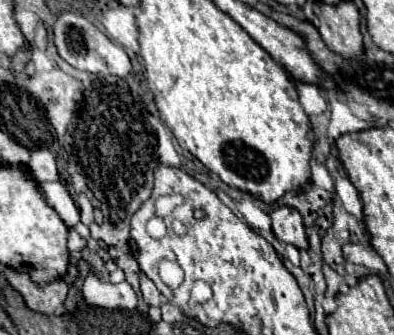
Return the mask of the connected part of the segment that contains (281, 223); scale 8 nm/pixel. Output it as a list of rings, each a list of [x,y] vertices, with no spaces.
[[[278,207],[278,209],[274,209],[270,213],[270,219],[272,219],[272,231],[280,241],[292,243],[298,249],[306,249],[308,247],[304,225],[302,225],[302,217],[300,217],[300,213],[296,209]]]

